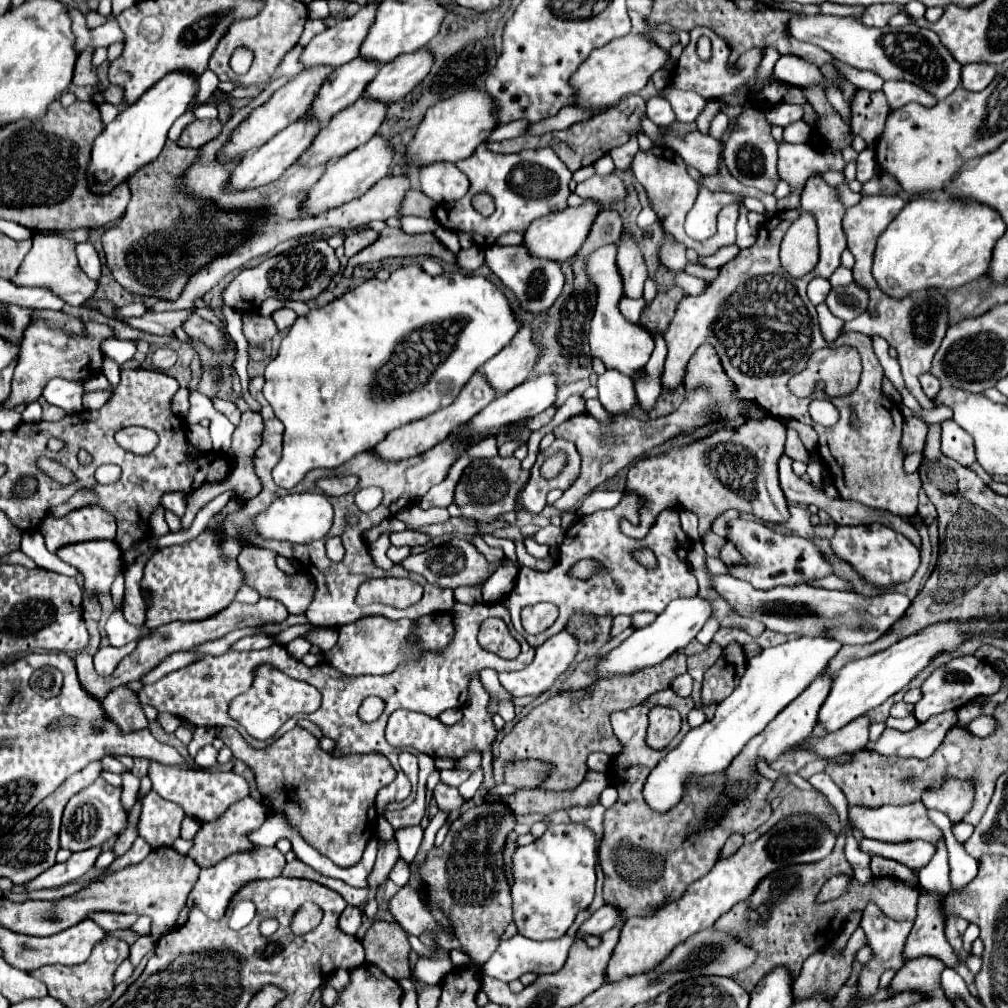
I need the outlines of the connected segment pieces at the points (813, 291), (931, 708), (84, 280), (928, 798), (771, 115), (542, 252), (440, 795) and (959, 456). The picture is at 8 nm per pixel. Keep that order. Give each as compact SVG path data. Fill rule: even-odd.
M813 278L811 282L809 282L809 288L807 288L807 294L809 294L809 300L817 306L819 302L823 302L825 300L825 296L827 296L827 292L829 292L829 288L831 288L831 284L829 284L829 280L825 280L825 278Z
M973 654L965 656L955 656L949 660L949 666L939 666L933 670L933 674L923 682L921 686L921 700L915 704L915 718L919 722L929 720L935 714L941 714L945 710L959 710L967 702L981 698L981 696L991 696L999 690L1001 686L1001 676L995 672L995 668L983 660L977 660Z
M33 236L33 248L25 256L25 260L19 266L19 272L11 278L15 286L47 286L55 296L65 300L69 306L81 306L85 300L91 298L91 294L97 290L99 282L93 282L85 276L85 272L79 268L73 252L73 242L57 236Z
M951 778L939 788L937 792L925 792L923 794L923 804L927 808L937 808L945 814L949 814L951 822L959 822L965 812L971 808L973 802L973 788L971 782Z
M781 102L781 104L773 104L765 110L765 116L769 120L769 124L777 124L777 126L787 126L795 120L801 120L805 114L805 108L801 104L787 104L787 102Z
M585 204L579 208L567 208L563 212L553 212L551 216L543 216L539 220L533 220L525 232L523 246L535 258L545 258L545 260L553 260L553 262L561 264L567 258L573 258L575 252L581 248L597 212L599 212L599 208L595 204Z
M439 782L433 790L433 796L437 800L437 806L441 812L453 812L459 810L465 804L465 798L459 794L457 788L447 788L447 784Z
M953 420L941 422L941 430L941 452L959 462L961 466L971 466L977 460L971 436Z

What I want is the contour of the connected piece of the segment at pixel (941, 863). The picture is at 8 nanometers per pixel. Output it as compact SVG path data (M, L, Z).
M939 839L937 851L927 866L919 870L919 884L927 890L947 894L951 890L951 868L948 864L948 852L945 839Z

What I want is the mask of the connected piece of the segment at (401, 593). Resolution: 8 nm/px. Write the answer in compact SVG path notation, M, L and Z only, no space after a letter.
M381 578L381 580L367 580L357 594L359 604L369 602L385 602L397 608L407 608L415 604L423 594L423 588L413 580L399 580L399 578Z

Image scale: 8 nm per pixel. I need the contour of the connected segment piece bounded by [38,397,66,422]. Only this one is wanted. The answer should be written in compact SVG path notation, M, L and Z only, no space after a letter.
M43 397L38 400L42 406L42 420L56 422L66 416L63 409L49 404Z

